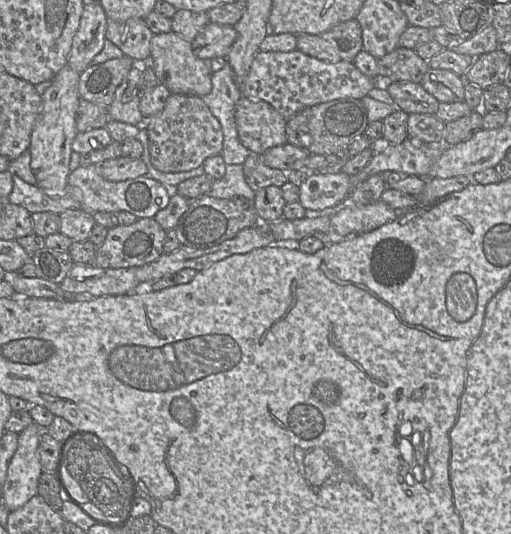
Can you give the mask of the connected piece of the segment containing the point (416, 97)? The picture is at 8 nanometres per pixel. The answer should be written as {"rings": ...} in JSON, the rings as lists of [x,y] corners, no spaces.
{"rings":[[[385,83],[397,109],[407,114],[435,114],[439,101],[428,93],[420,83]]]}

